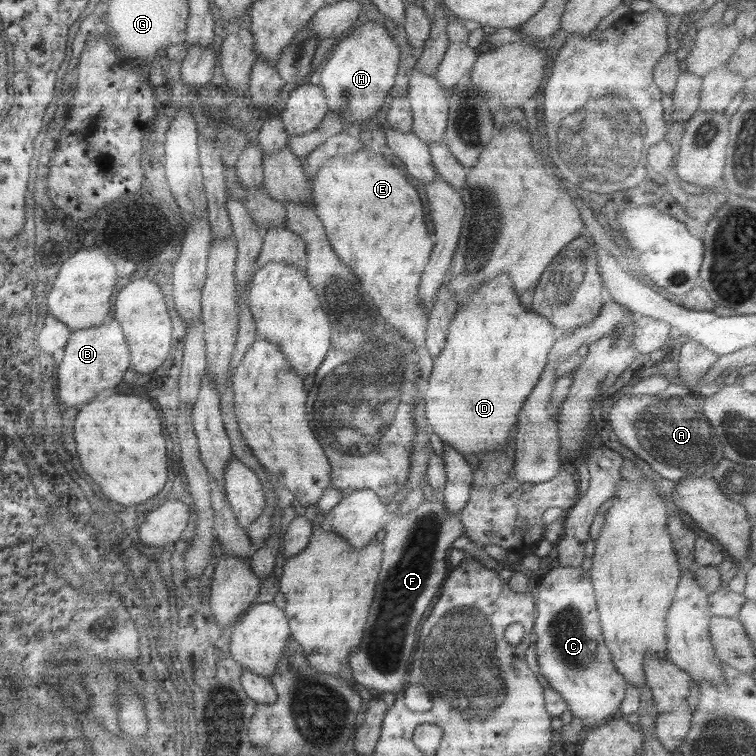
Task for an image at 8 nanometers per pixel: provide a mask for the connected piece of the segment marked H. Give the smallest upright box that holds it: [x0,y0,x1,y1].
[317,21,399,133]

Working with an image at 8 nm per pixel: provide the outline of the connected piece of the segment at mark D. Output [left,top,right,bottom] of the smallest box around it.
[422,274,554,458]

